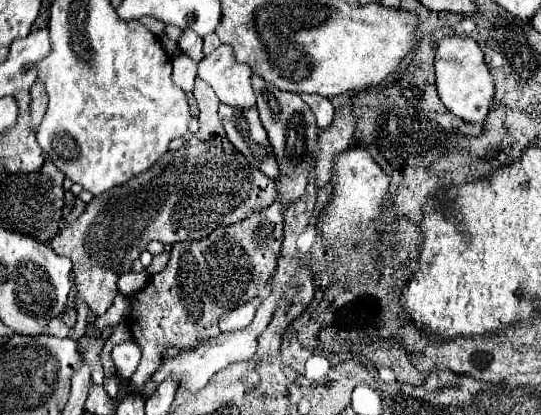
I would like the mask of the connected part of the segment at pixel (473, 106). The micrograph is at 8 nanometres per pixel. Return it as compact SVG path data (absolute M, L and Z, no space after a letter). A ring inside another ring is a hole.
M449 36L439 42L435 56L435 88L443 106L453 116L471 124L485 120L493 100L493 78L483 62L483 52L475 40Z

